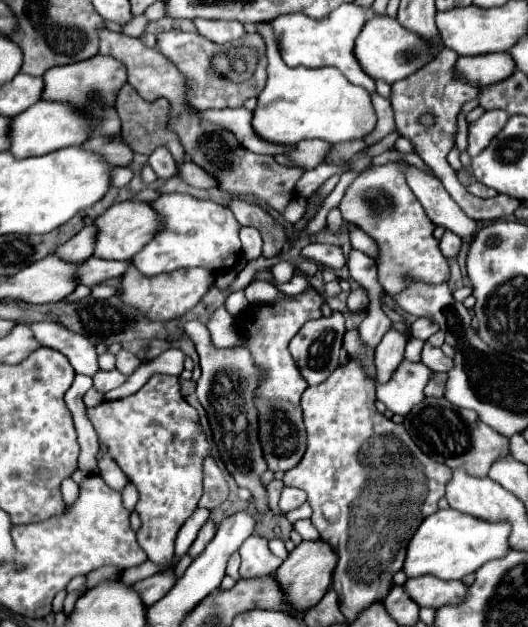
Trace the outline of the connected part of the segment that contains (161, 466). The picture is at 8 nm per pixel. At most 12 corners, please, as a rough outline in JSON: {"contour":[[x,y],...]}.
{"contour":[[178,377],[88,417],[138,487],[140,547],[174,557],[210,443]]}

